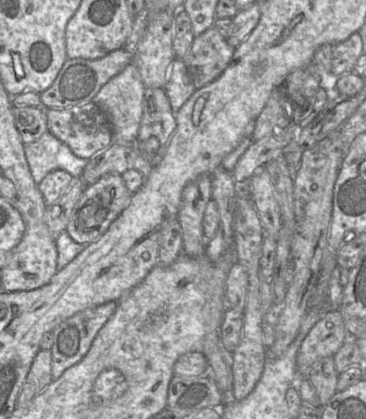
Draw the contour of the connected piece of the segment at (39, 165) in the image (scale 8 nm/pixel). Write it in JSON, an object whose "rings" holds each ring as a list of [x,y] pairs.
{"rings":[[[49,132],[34,142],[24,144],[24,152],[37,184],[53,170],[64,170],[73,177],[80,177],[88,163],[88,159],[76,156],[68,145]]]}

